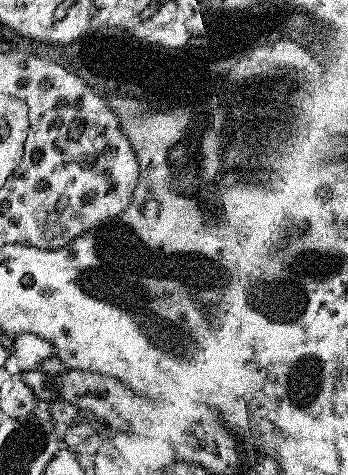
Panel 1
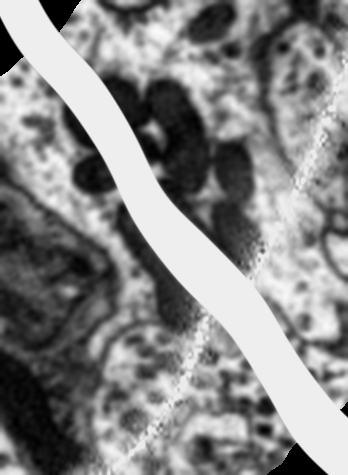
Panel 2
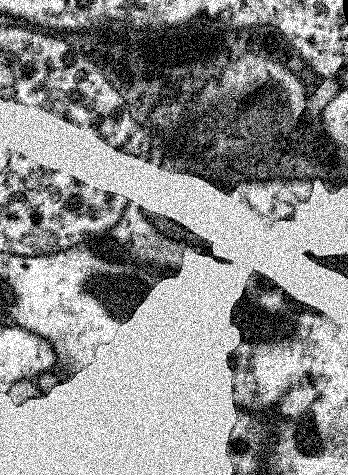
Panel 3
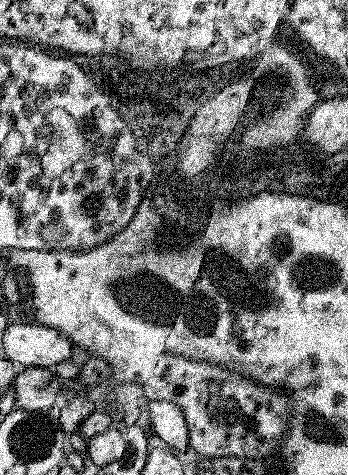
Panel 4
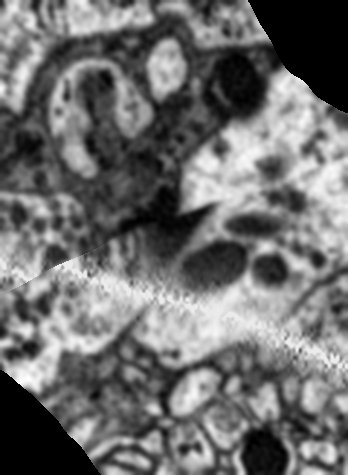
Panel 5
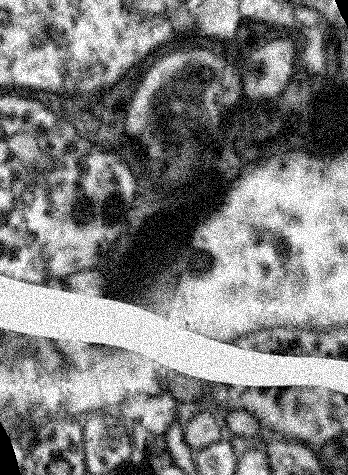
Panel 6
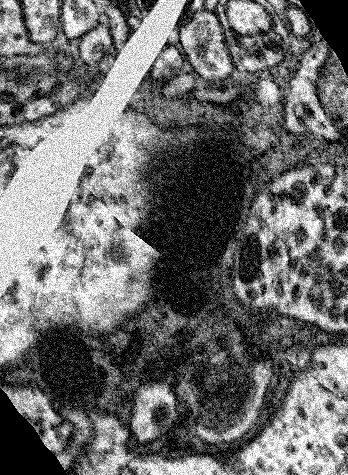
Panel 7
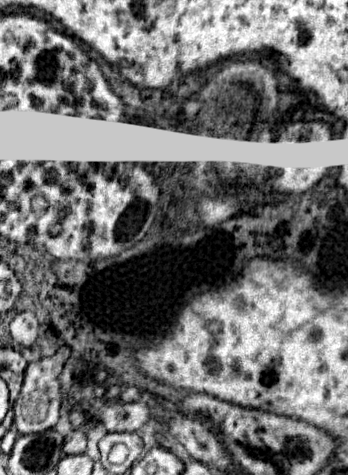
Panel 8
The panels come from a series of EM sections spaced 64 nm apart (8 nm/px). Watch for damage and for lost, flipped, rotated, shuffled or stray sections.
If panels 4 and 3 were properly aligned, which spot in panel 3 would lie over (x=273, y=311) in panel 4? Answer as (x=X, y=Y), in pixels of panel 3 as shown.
(x=268, y=335)

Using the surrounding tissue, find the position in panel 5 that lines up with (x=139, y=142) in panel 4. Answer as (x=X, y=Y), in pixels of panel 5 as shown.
(x=38, y=191)

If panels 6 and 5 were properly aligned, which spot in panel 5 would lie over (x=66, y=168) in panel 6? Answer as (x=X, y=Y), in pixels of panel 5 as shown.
(x=24, y=234)

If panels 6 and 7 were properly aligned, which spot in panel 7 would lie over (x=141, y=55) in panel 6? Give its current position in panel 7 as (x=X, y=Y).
(x=267, y=439)

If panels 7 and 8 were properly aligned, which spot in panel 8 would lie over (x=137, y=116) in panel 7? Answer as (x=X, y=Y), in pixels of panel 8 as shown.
(x=138, y=368)

